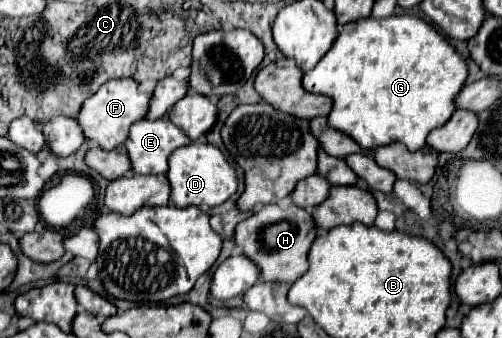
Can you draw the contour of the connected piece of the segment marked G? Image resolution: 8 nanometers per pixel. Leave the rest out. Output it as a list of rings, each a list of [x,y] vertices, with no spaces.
[[[389,16],[383,20],[355,20],[341,26],[331,50],[313,70],[303,74],[301,84],[307,92],[323,94],[333,100],[327,124],[335,130],[341,130],[343,134],[349,134],[361,148],[371,150],[401,142],[407,146],[407,150],[419,150],[425,146],[427,134],[451,118],[455,110],[453,98],[463,88],[465,78],[465,60],[429,22],[417,16]]]

